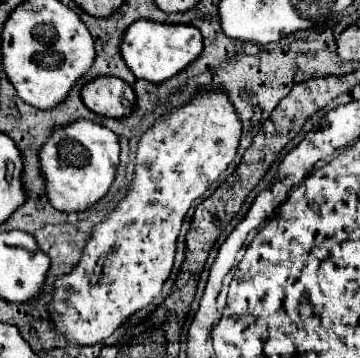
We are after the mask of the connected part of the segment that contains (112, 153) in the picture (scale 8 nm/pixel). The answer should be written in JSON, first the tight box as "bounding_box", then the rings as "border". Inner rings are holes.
{"bounding_box":[38,119,118,213],"border":[[[78,119],[68,125],[54,127],[48,141],[38,149],[44,191],[52,207],[64,213],[76,213],[102,199],[108,193],[110,183],[114,181],[118,157],[118,137],[100,123]]]}

